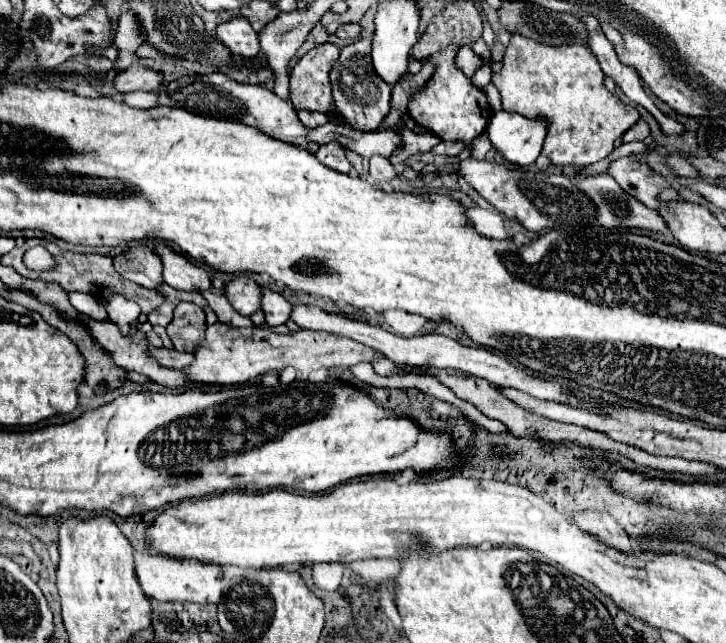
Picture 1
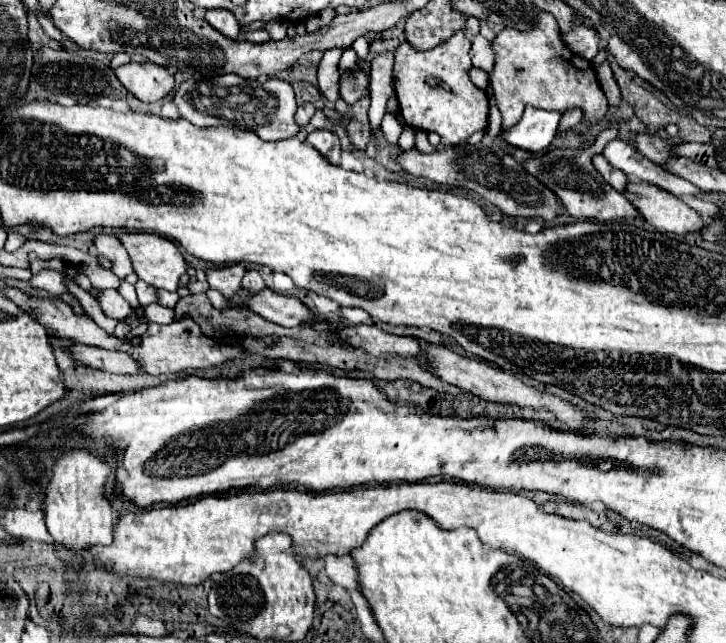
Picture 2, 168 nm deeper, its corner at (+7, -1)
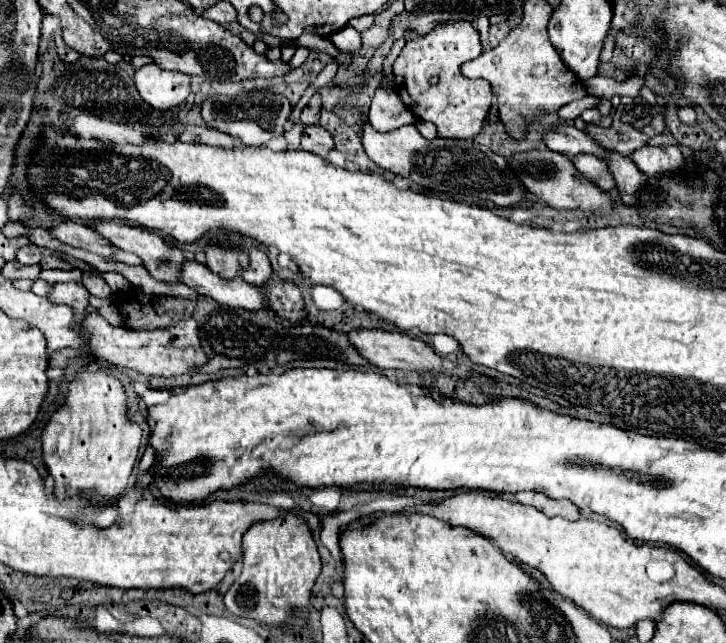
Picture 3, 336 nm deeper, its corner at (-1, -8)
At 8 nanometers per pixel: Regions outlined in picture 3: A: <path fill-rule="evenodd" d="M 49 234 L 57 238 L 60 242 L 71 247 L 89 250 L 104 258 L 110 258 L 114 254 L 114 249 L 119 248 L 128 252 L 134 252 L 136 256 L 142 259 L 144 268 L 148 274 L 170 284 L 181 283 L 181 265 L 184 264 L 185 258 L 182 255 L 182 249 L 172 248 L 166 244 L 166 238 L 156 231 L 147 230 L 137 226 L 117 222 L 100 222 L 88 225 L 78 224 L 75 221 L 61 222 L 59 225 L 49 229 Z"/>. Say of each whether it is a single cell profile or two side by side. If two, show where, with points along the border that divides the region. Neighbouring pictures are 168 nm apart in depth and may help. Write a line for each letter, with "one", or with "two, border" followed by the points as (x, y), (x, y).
A: two, border (91, 226), (106, 238), (114, 248)

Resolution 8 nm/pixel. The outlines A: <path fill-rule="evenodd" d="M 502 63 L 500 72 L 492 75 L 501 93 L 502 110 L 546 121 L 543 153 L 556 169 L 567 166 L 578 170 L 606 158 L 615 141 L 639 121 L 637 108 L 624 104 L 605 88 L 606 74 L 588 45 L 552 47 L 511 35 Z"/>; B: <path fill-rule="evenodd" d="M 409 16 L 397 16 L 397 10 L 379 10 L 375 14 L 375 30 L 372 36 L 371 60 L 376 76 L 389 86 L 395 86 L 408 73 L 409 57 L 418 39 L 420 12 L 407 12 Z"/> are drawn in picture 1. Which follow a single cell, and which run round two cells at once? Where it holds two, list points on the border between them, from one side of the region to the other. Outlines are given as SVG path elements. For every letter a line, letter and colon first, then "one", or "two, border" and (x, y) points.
A: one
B: one

